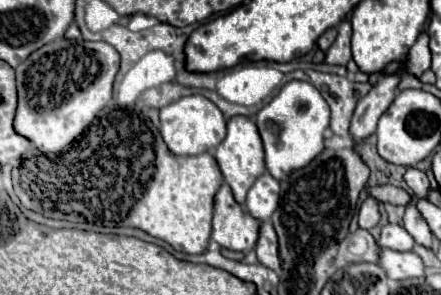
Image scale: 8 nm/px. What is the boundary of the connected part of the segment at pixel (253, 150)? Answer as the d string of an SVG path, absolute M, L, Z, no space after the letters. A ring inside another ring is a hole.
M239 115L229 119L229 123L227 123L227 137L215 149L215 161L219 163L219 169L221 169L221 173L225 177L225 181L233 189L235 201L239 205L245 205L245 195L251 189L253 181L257 181L257 177L261 177L261 173L265 173L263 143L261 143L257 127L255 127L255 123L251 123L251 119L239 117Z

